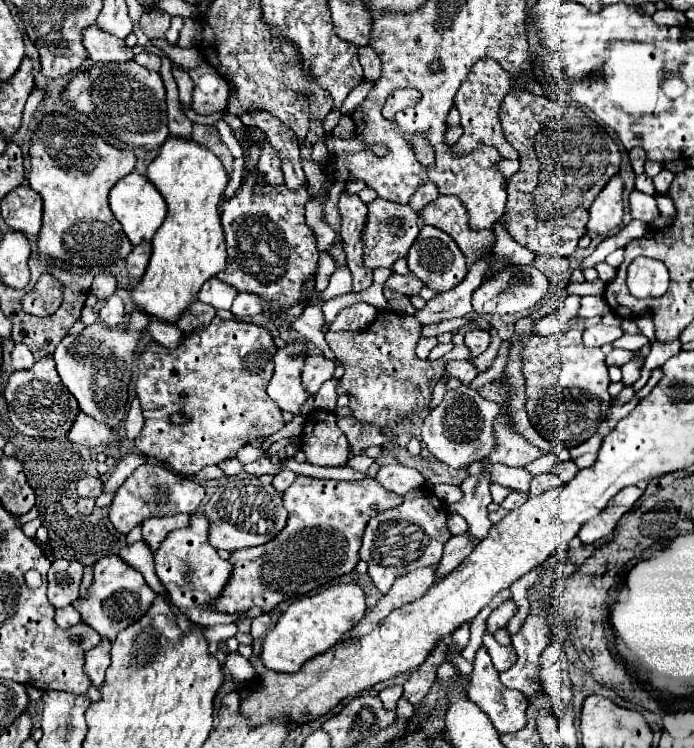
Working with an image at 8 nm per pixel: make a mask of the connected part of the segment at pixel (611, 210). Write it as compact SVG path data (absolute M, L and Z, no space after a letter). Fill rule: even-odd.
M614 176L602 192L596 196L594 204L590 206L590 220L586 224L586 232L590 234L608 234L616 230L622 224L622 180L620 176Z

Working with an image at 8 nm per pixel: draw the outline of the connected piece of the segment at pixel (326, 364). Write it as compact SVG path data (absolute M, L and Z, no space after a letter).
M308 356L306 364L302 368L302 384L308 392L308 400L304 402L302 416L310 414L314 410L314 396L320 390L320 386L330 380L334 374L334 362L324 356Z

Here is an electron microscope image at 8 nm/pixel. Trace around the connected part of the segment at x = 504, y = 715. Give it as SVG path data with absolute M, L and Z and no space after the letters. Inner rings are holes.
M480 646L476 652L474 672L470 678L470 688L468 688L468 698L488 714L488 718L492 720L492 724L498 732L516 732L516 730L526 726L526 714L524 714L524 710L528 708L526 696L522 692L504 688L504 684L498 680L498 670L492 664L488 648L484 648L484 646Z

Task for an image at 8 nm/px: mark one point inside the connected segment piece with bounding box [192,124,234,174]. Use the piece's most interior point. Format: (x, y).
(208, 135)

